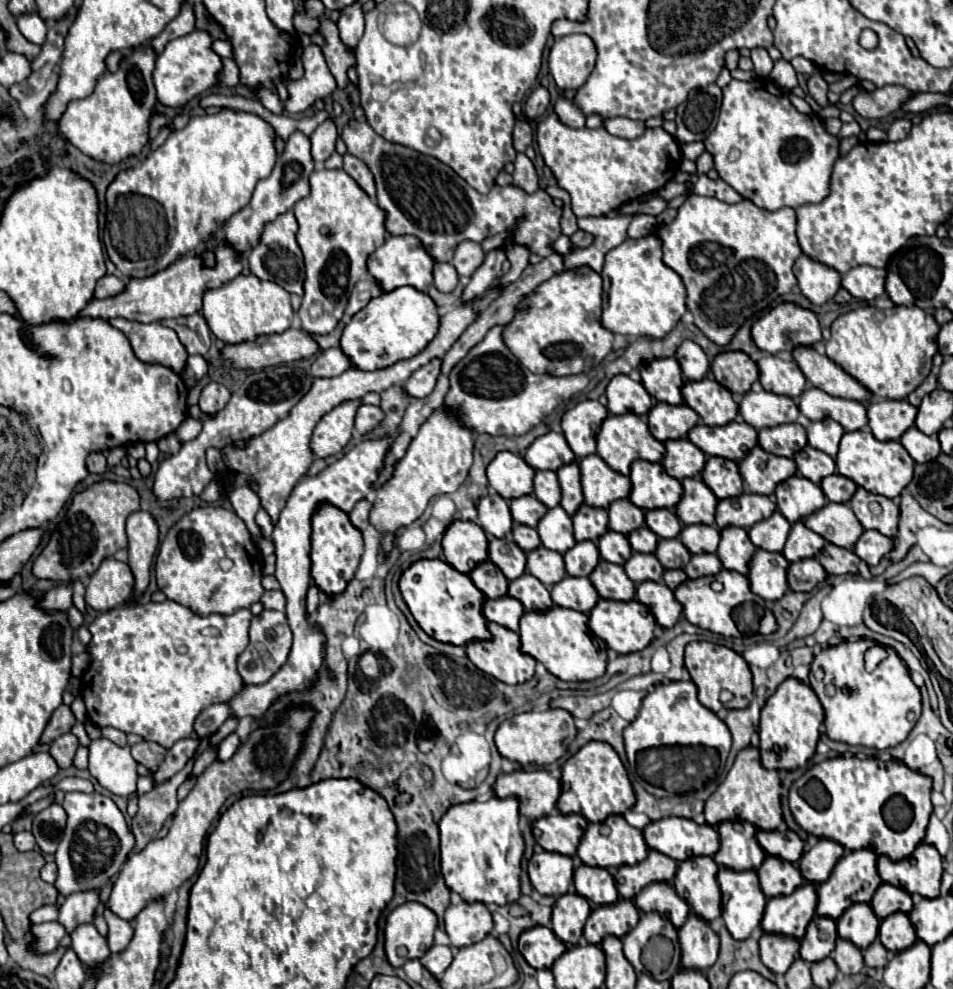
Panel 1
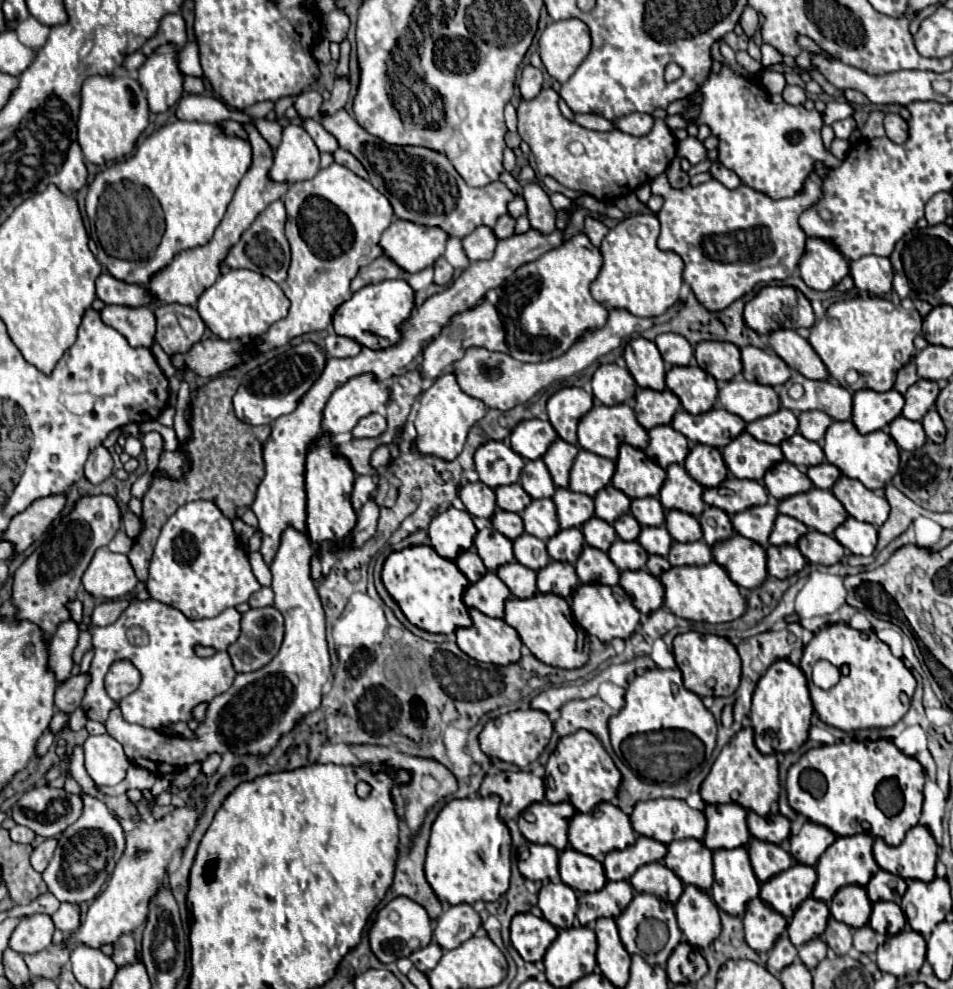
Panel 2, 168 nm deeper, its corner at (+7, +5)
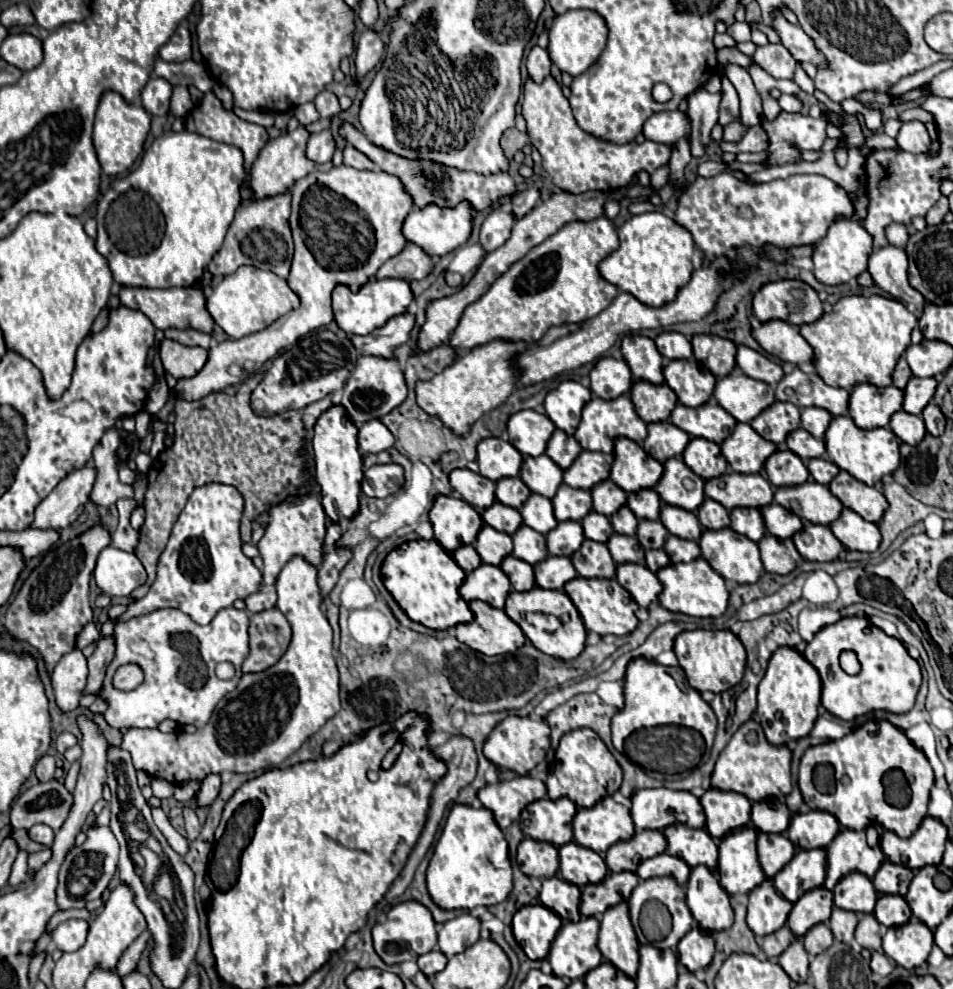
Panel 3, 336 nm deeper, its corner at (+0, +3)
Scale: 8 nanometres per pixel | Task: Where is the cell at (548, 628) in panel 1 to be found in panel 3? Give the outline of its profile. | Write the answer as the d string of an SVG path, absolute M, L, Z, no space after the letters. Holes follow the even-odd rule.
M534 587L524 593L510 591L504 611L512 621L520 625L520 629L534 643L534 647L540 647L540 651L544 651L546 655L552 655L556 659L574 659L576 655L582 653L586 645L584 621L576 605L564 591L542 589L542 587Z

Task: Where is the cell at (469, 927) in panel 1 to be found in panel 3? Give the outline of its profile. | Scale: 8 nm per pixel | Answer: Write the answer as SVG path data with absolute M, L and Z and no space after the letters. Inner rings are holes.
M462 913L448 923L444 923L438 931L438 947L450 959L480 939L480 921L470 913Z

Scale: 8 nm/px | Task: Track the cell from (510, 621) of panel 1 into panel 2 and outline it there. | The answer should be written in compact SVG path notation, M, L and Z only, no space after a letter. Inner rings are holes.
M487 573L481 581L471 583L465 591L465 605L477 609L489 617L505 617L505 601L511 597L507 585L495 575Z

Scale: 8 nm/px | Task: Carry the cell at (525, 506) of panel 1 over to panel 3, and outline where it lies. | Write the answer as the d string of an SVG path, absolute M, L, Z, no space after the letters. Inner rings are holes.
M502 477L496 481L496 499L504 505L520 509L528 495L530 489L518 477Z

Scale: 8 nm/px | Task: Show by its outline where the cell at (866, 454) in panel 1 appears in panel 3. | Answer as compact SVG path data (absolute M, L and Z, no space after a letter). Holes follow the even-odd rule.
M840 415L830 421L824 435L824 443L828 459L866 485L878 485L884 475L890 475L900 465L898 437L888 427L876 427L866 431L856 427L848 415Z

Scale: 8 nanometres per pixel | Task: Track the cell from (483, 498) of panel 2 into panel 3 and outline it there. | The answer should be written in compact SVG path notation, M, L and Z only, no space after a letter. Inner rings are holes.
M454 469L450 473L450 485L462 495L464 501L478 509L486 509L494 503L496 495L496 483L482 477L480 473L474 473L470 469Z

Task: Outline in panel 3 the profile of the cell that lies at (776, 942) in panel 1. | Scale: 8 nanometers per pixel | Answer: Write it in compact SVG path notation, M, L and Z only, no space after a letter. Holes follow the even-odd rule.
M764 879L748 893L748 927L764 937L778 931L786 919L792 903L786 901L774 887L772 879Z

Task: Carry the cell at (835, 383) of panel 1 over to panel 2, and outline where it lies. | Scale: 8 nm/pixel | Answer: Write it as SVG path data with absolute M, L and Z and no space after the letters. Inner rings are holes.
M779 329L777 333L769 335L773 351L797 373L813 381L829 379L829 371L825 363L819 359L815 349L805 341L797 331Z

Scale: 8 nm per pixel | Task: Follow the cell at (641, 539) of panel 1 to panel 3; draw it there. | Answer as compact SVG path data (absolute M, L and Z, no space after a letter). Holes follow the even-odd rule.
M622 505L612 517L610 517L610 523L614 527L616 533L622 533L622 535L634 535L636 533L636 523L638 523L638 517L632 515L632 511Z

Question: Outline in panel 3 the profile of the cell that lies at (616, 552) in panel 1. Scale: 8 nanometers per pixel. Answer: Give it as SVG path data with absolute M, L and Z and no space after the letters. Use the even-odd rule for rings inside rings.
M590 511L590 513L582 519L582 527L584 527L584 535L586 535L588 539L600 541L600 543L606 543L608 537L614 533L608 517L604 517L604 515L596 513L596 511Z

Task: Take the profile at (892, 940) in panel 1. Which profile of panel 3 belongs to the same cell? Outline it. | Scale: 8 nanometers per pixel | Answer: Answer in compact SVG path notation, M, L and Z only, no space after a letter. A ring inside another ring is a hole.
M880 895L876 901L874 917L886 927L898 927L912 919L912 911L902 895Z

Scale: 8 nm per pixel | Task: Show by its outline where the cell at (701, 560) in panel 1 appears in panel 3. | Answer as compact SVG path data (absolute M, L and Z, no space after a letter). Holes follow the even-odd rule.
M674 535L666 537L664 543L664 551L670 557L672 563L682 563L682 561L694 561L700 557L700 547L696 541L688 541L688 539L680 539Z

